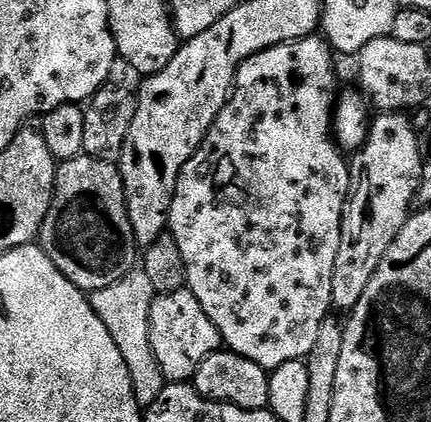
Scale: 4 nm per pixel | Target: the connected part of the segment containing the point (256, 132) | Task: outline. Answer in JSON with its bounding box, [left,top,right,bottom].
[169,34,353,373]

